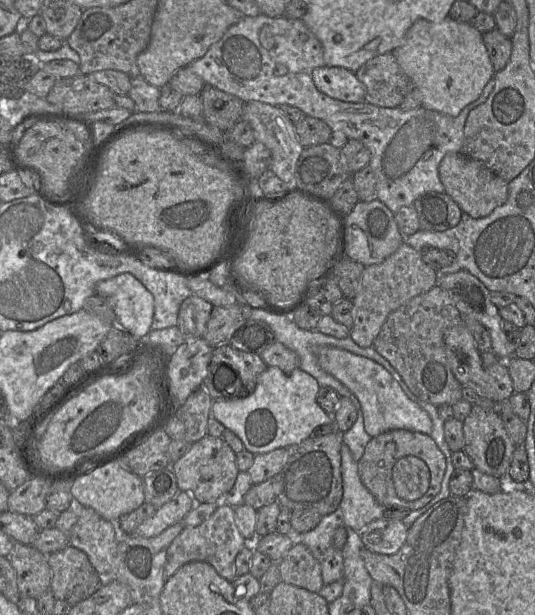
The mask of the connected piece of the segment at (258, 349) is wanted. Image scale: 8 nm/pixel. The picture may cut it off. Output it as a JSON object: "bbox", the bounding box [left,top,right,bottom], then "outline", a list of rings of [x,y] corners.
{"bbox":[228,320,275,356],"outline":[[[248,320],[235,332],[228,344],[236,350],[261,356],[275,341],[269,325],[262,321]]]}

